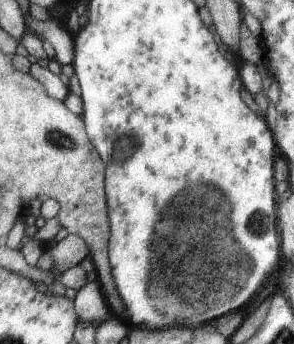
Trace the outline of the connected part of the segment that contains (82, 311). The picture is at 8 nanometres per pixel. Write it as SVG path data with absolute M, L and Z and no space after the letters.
M98 280L86 282L78 290L74 302L82 322L94 322L96 320L100 323L113 315Z

